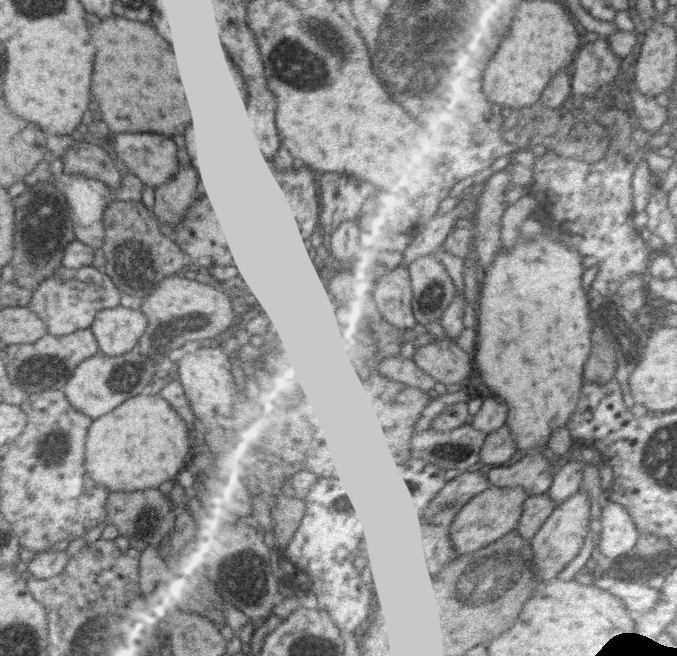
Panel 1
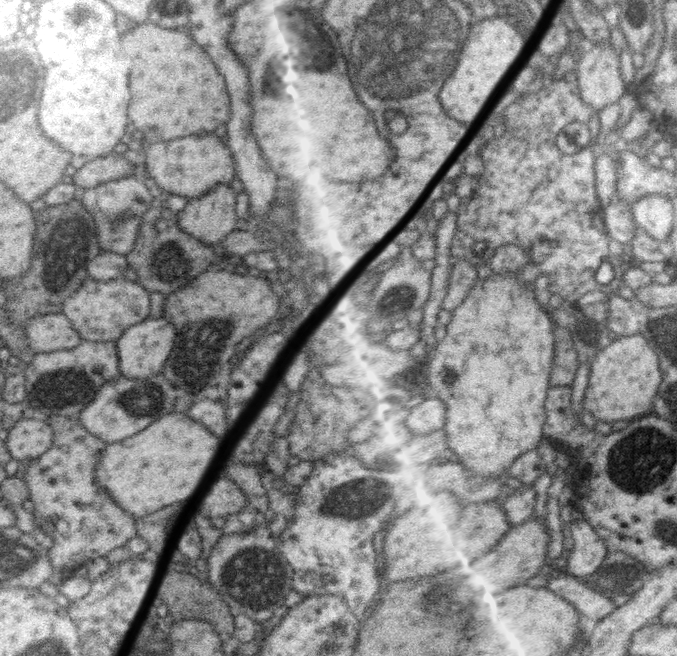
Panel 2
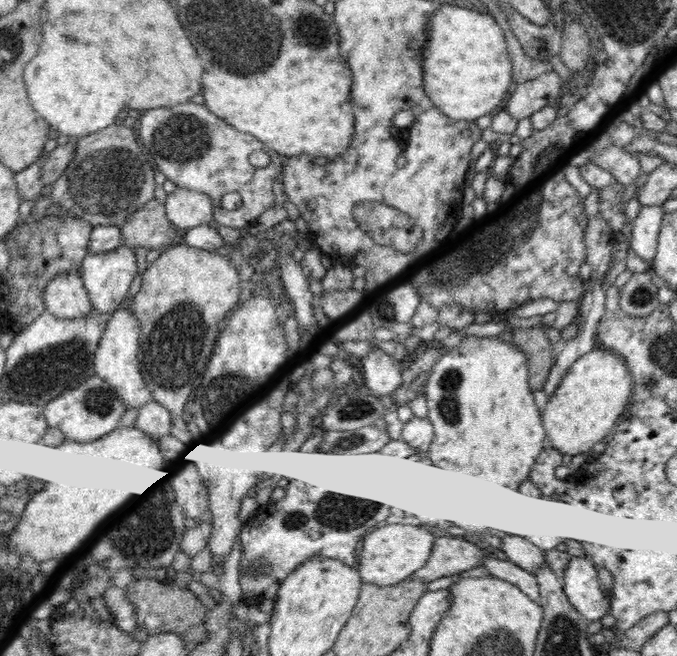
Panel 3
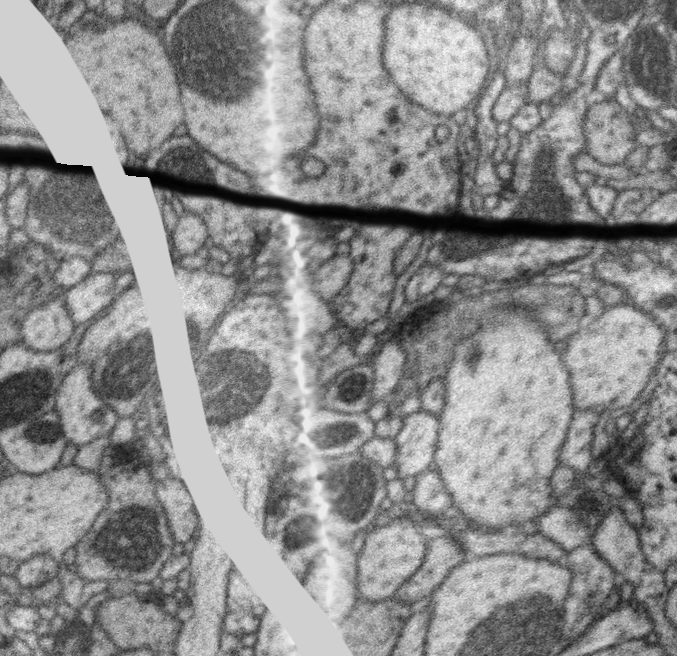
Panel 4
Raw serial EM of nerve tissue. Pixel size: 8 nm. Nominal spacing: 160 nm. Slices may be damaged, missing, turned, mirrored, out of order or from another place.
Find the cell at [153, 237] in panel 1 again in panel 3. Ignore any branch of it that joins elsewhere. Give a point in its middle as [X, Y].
[150, 227]

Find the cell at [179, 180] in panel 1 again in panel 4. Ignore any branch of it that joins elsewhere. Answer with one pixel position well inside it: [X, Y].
[191, 233]

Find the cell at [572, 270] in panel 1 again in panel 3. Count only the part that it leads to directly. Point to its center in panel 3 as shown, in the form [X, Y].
[488, 428]

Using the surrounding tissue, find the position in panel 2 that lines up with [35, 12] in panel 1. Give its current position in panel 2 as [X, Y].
[81, 29]

